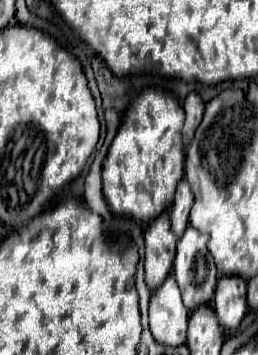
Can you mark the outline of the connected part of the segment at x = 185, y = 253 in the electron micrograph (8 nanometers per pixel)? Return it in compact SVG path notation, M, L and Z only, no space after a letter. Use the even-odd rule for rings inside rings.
M187 228L177 242L173 276L183 292L187 310L195 310L213 300L217 286L217 268L207 250L207 236L195 228Z

